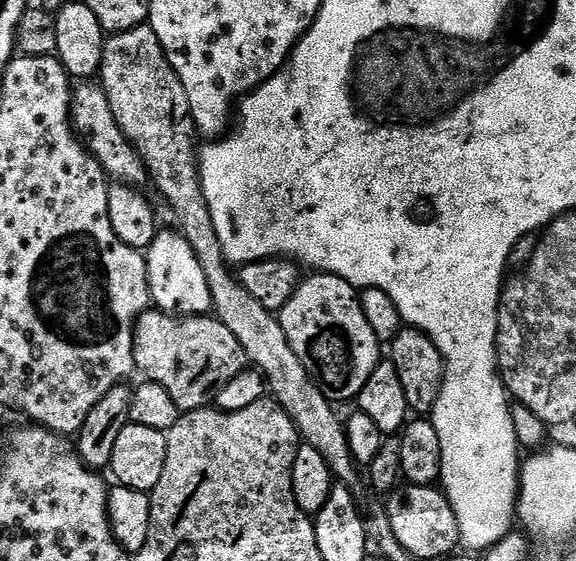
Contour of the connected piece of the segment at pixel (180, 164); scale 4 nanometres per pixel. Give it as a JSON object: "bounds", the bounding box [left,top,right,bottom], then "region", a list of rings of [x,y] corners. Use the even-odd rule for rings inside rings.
{"bounds":[99,23,363,494],"region":[[[148,23],[140,24],[137,28],[126,32],[112,33],[106,39],[99,83],[107,94],[111,114],[115,116],[115,122],[122,136],[133,145],[136,159],[138,161],[141,159],[145,163],[145,168],[149,171],[158,194],[165,199],[166,204],[173,211],[174,218],[177,219],[176,227],[181,236],[191,246],[191,250],[195,250],[195,258],[199,258],[199,266],[203,266],[203,274],[211,290],[212,315],[221,320],[223,326],[227,326],[227,330],[235,334],[235,338],[239,338],[239,346],[243,346],[246,361],[264,376],[268,395],[276,400],[279,407],[291,418],[291,422],[297,427],[298,437],[304,443],[315,446],[319,454],[323,454],[323,459],[327,461],[327,466],[333,472],[334,481],[342,484],[344,488],[349,488],[354,494],[360,493],[361,484],[363,488],[363,476],[362,473],[361,476],[357,473],[360,472],[359,466],[353,460],[351,446],[347,446],[347,434],[342,417],[337,417],[337,412],[333,409],[336,407],[317,389],[307,370],[303,370],[303,362],[299,362],[295,350],[291,350],[291,342],[287,342],[287,334],[283,330],[280,319],[274,313],[263,310],[263,305],[255,302],[255,298],[251,298],[251,294],[243,290],[236,275],[227,267],[225,255],[219,246],[219,238],[215,234],[215,222],[211,222],[211,212],[207,210],[207,202],[203,198],[199,152],[196,147],[193,149],[195,129],[193,117],[189,114],[187,94],[183,90],[183,82],[179,82],[171,62],[166,58],[159,38],[155,38],[155,30],[150,28]]]}

